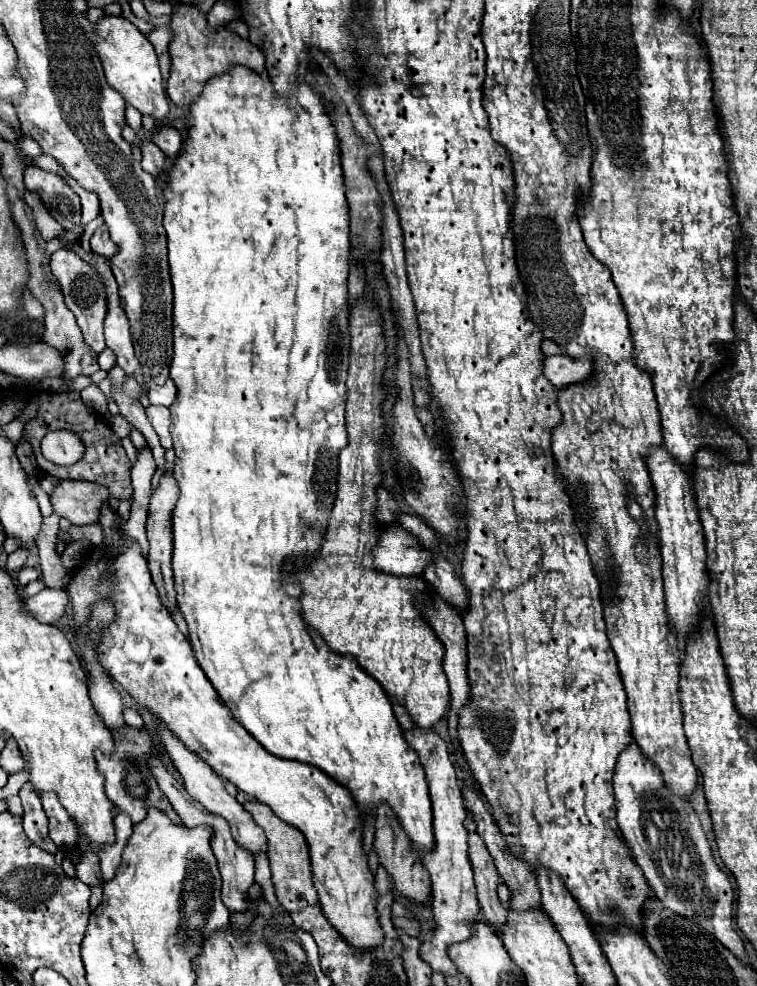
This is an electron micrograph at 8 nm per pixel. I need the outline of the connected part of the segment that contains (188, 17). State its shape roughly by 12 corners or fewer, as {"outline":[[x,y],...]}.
{"outline":[[195,4],[173,6],[167,94],[189,106],[211,76],[243,64],[255,44],[211,28]]}

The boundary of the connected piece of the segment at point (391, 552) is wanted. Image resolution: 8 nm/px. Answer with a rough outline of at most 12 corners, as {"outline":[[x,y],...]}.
{"outline":[[401,526],[373,548],[387,574],[421,576],[429,552]]}

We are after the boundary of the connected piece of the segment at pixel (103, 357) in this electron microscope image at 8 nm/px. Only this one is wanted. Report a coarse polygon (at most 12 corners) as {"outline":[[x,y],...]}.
{"outline":[[109,348],[97,355],[100,368],[108,372],[116,365],[116,356]]}

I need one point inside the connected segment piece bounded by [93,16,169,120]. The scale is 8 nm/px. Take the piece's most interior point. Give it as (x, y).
(130, 64)

